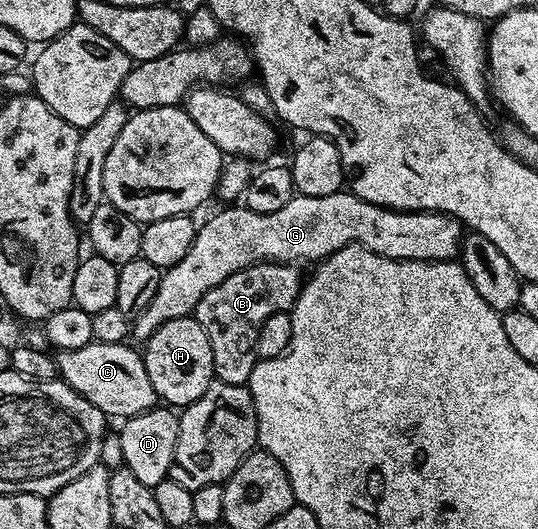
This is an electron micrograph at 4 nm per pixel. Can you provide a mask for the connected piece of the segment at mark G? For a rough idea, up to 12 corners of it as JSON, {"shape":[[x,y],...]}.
{"shape":[[348,190],[225,206],[162,271],[132,321],[144,342],[252,264],[320,262],[348,244],[453,260],[463,226]]}

